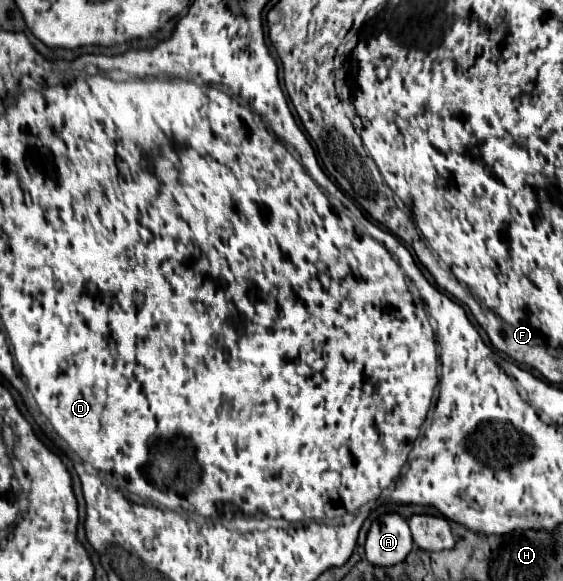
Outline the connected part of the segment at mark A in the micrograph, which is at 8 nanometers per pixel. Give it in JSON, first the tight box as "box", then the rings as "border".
{"box":[366,513,414,565],"border":[[[384,513],[370,525],[366,537],[366,559],[372,565],[394,565],[406,559],[414,541],[408,527],[408,521],[396,513]]]}

